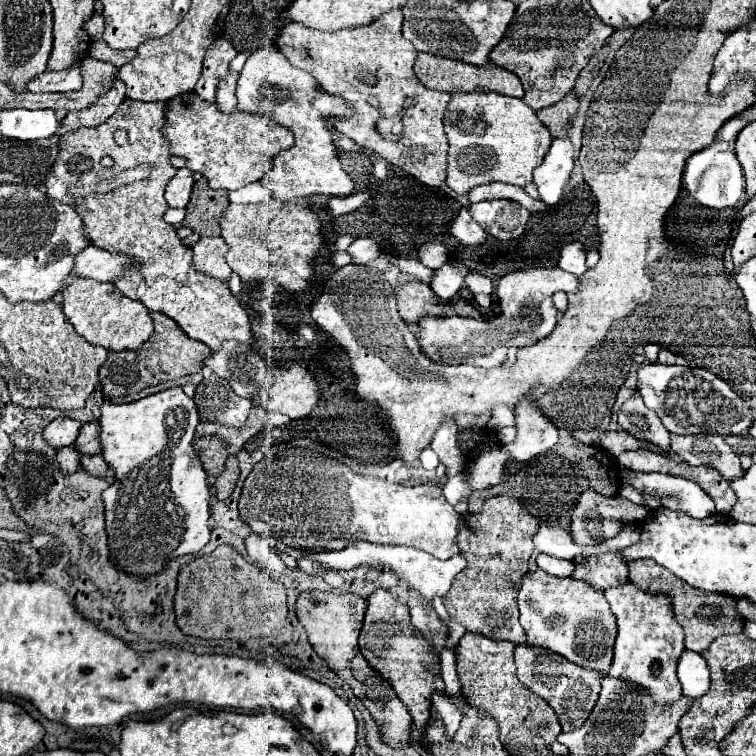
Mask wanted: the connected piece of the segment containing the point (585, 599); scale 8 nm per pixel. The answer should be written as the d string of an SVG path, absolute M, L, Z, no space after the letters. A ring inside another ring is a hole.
M537 568L525 574L517 600L521 626L527 632L529 646L543 646L581 668L599 670L603 674L609 672L617 624L603 592L595 590L589 582L575 578L555 578Z

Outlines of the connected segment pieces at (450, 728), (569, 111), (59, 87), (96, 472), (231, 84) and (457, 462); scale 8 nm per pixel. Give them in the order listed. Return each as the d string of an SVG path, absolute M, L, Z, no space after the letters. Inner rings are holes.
M445 692L433 694L433 706L435 706L439 718L443 720L447 734L455 734L455 730L459 728L459 722L461 722L461 710L451 702L451 698Z
M569 92L561 102L541 108L537 112L537 118L543 122L545 128L549 128L553 138L567 138L571 118L575 116L577 108L579 108L579 98L575 96L575 92Z
M83 56L77 58L77 64L69 66L69 70L43 72L37 78L31 78L31 82L27 84L27 90L29 92L73 92L73 90L79 90L83 84L81 64L83 64Z
M85 454L85 456L81 456L81 468L87 470L89 474L93 474L93 476L99 476L99 478L107 478L107 474L109 474L109 466L103 460L101 454L95 454L95 456Z
M229 70L229 74L217 86L217 108L221 112L235 112L235 108L237 108L237 98L235 98L237 78L239 78L239 74Z
M447 420L443 426L439 426L439 430L437 430L437 434L433 436L433 442L431 442L431 448L437 452L441 464L445 464L449 478L459 474L465 466L457 436L459 436L457 424Z

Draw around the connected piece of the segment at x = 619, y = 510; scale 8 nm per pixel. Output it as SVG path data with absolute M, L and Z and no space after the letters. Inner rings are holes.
M587 488L579 496L579 502L575 504L575 510L571 514L571 534L573 534L573 540L577 544L583 544L583 546L599 544L599 542L603 542L603 540L613 538L615 534L619 534L621 532L619 526L621 526L623 520L627 524L635 524L635 522L639 522L639 518L645 518L645 514L647 514L647 508L643 508L639 504L633 504L627 498L623 498L623 496L605 498L605 496L597 494L595 490Z

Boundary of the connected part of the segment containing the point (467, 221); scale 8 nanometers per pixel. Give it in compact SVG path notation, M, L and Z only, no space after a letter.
M463 206L457 214L457 218L453 218L449 232L463 244L481 244L485 242L489 236L485 234L485 230L473 220L471 212L467 206Z

